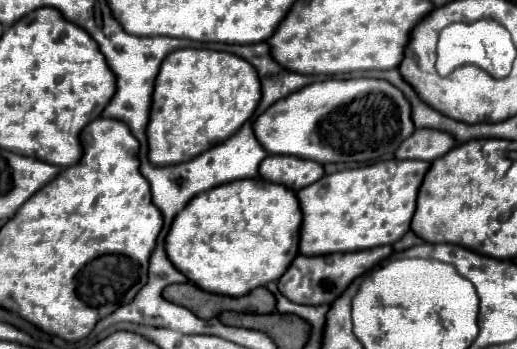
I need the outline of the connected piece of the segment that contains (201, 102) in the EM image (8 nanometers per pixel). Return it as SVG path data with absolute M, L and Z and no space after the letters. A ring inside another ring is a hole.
M173 50L155 80L151 120L147 126L149 160L157 166L193 160L207 148L233 136L261 102L261 84L247 60L215 50Z

